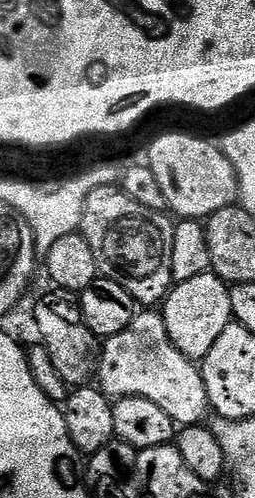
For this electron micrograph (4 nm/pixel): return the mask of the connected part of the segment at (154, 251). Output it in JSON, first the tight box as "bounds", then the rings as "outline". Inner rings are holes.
{"bounds":[78,185,175,306],"outline":[[[99,185],[85,199],[83,213],[79,216],[78,232],[83,234],[85,243],[89,243],[89,248],[93,251],[93,259],[99,268],[98,276],[125,287],[125,291],[129,291],[129,295],[133,295],[140,306],[158,306],[171,292],[175,225],[166,212],[149,211],[149,207],[133,203],[133,199],[129,199],[129,195],[125,195],[122,188],[115,185]]]}

